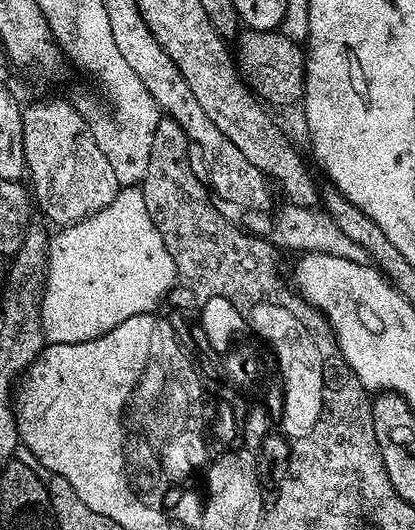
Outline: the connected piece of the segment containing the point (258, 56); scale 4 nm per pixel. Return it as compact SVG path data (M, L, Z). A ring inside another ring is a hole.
M244 29L234 39L233 57L240 75L264 103L272 107L302 103L307 55L296 39L285 36L279 30Z

